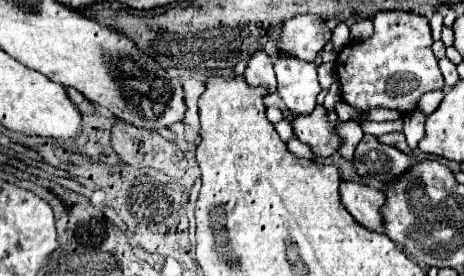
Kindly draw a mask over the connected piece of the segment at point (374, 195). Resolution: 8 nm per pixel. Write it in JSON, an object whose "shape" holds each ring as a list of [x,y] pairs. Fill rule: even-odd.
{"shape":[[[340,181],[340,201],[354,215],[354,219],[366,229],[380,231],[382,217],[380,205],[384,203],[384,193],[354,181]]]}

